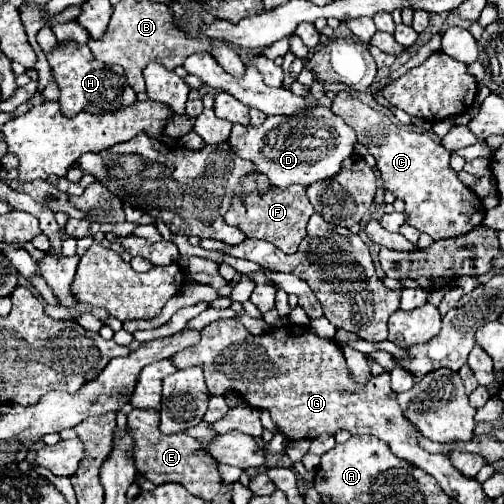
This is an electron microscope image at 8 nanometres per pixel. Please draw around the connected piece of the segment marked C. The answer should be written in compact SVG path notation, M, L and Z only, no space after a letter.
M348 92L336 94L332 100L332 112L356 130L358 142L364 144L376 158L384 190L390 190L396 198L404 200L404 212L408 214L406 224L414 226L418 232L426 232L434 240L458 238L460 234L468 234L482 224L482 200L476 196L474 204L474 192L458 180L448 162L450 154L440 142L432 140L424 132L414 132L410 128L394 124L384 112L372 110L358 98L352 98Z

